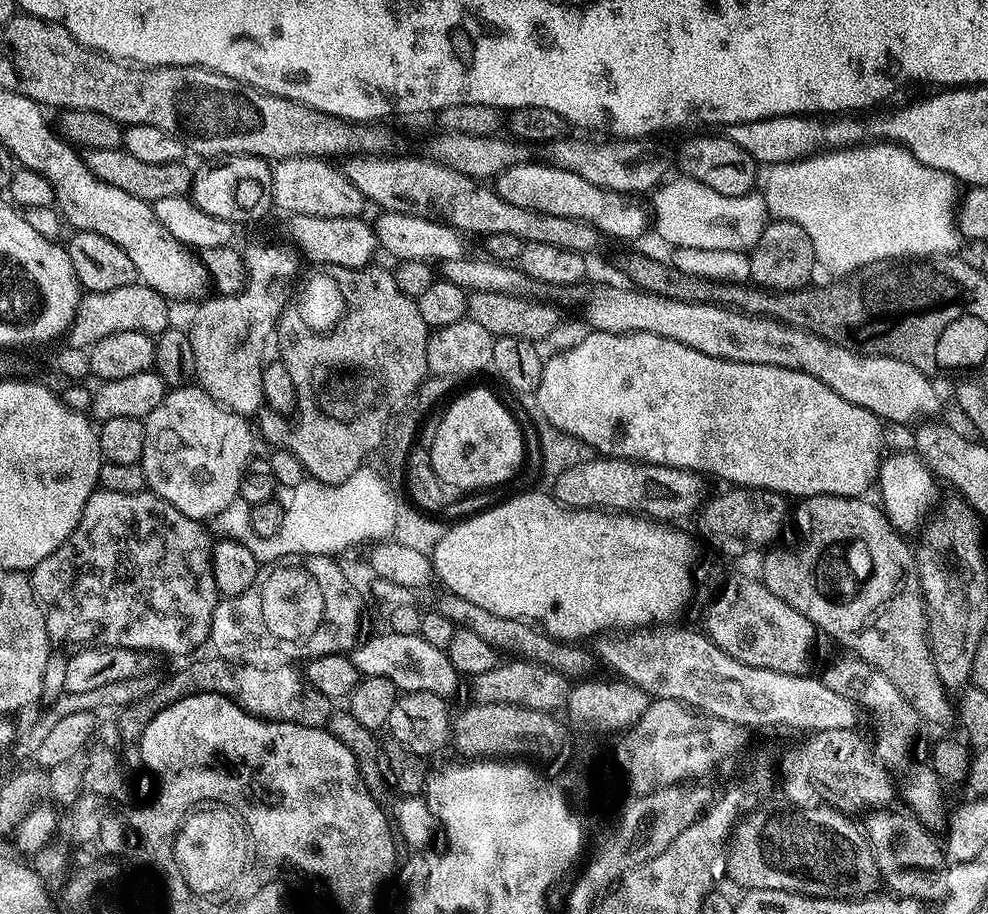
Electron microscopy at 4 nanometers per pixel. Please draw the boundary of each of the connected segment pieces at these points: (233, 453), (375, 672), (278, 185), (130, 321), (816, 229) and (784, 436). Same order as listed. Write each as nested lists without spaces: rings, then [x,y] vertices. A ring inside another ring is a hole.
[[[181,386],[173,388],[154,406],[154,410],[144,419],[146,446],[142,450],[139,466],[144,471],[144,483],[147,491],[161,496],[174,510],[186,514],[186,518],[208,522],[230,502],[238,499],[240,483],[254,459],[252,453],[252,428],[245,417],[239,416],[219,404],[213,396],[199,386]]]
[[[385,630],[381,636],[372,636],[369,640],[361,639],[350,655],[361,677],[390,678],[390,682],[394,682],[401,693],[429,692],[452,698],[456,692],[458,673],[450,662],[447,651],[438,646],[430,646],[430,642],[426,642],[426,638],[420,635]]]
[[[287,156],[272,164],[272,203],[277,209],[288,212],[292,216],[317,216],[318,218],[350,218],[360,216],[366,207],[364,195],[350,182],[343,171],[328,164],[319,156]]]
[[[137,282],[130,286],[118,286],[118,290],[84,292],[80,298],[80,305],[76,308],[76,316],[66,331],[66,344],[70,348],[89,349],[110,334],[126,330],[159,334],[165,332],[168,327],[168,304],[165,297]]]
[[[869,142],[859,148],[841,148],[838,152],[822,152],[818,156],[809,156],[807,160],[795,160],[789,164],[774,164],[767,169],[768,177],[762,180],[762,195],[768,207],[769,217],[778,220],[793,220],[806,234],[810,234],[810,242],[814,242],[814,254],[817,265],[829,268],[832,272],[855,273],[865,264],[873,264],[879,260],[894,260],[897,258],[927,258],[929,256],[942,256],[952,254],[960,247],[962,237],[960,229],[956,226],[956,213],[954,209],[958,204],[958,182],[950,174],[942,170],[934,170],[918,158],[909,154],[899,144],[887,142]]]
[[[595,330],[587,333],[589,336],[581,338],[577,344],[569,346],[565,352],[556,352],[552,357],[547,357],[544,360],[544,369],[542,370],[542,378],[540,385],[536,388],[534,399],[536,404],[540,407],[540,416],[548,420],[555,428],[560,429],[561,432],[566,433],[567,436],[572,436],[574,439],[582,441],[592,449],[593,453],[599,454],[604,458],[615,458],[617,460],[634,460],[642,464],[665,464],[671,468],[685,468],[691,472],[698,472],[705,477],[711,478],[716,475],[718,479],[725,480],[725,485],[739,486],[741,488],[765,488],[771,492],[778,492],[785,498],[803,498],[805,496],[854,496],[857,498],[863,497],[864,492],[868,487],[877,483],[877,476],[880,473],[880,464],[882,461],[882,453],[880,454],[880,443],[883,442],[884,436],[880,433],[882,421],[880,417],[875,416],[870,410],[866,410],[862,406],[854,406],[854,402],[846,402],[846,398],[842,398],[838,394],[834,394],[834,390],[830,390],[830,386],[826,386],[822,382],[818,382],[818,378],[810,378],[810,374],[802,374],[794,370],[786,370],[778,366],[766,366],[765,364],[747,364],[746,362],[738,362],[737,360],[719,360],[713,356],[702,354],[698,350],[694,350],[690,346],[682,346],[682,342],[674,342],[670,338],[662,338],[658,334],[650,334],[649,332],[597,332]]]

